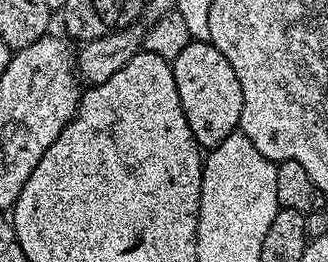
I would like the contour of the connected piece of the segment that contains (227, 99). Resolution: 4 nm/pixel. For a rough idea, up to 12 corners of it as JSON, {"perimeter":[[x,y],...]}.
{"perimeter":[[211,42],[170,63],[197,144],[240,127],[242,86]]}

